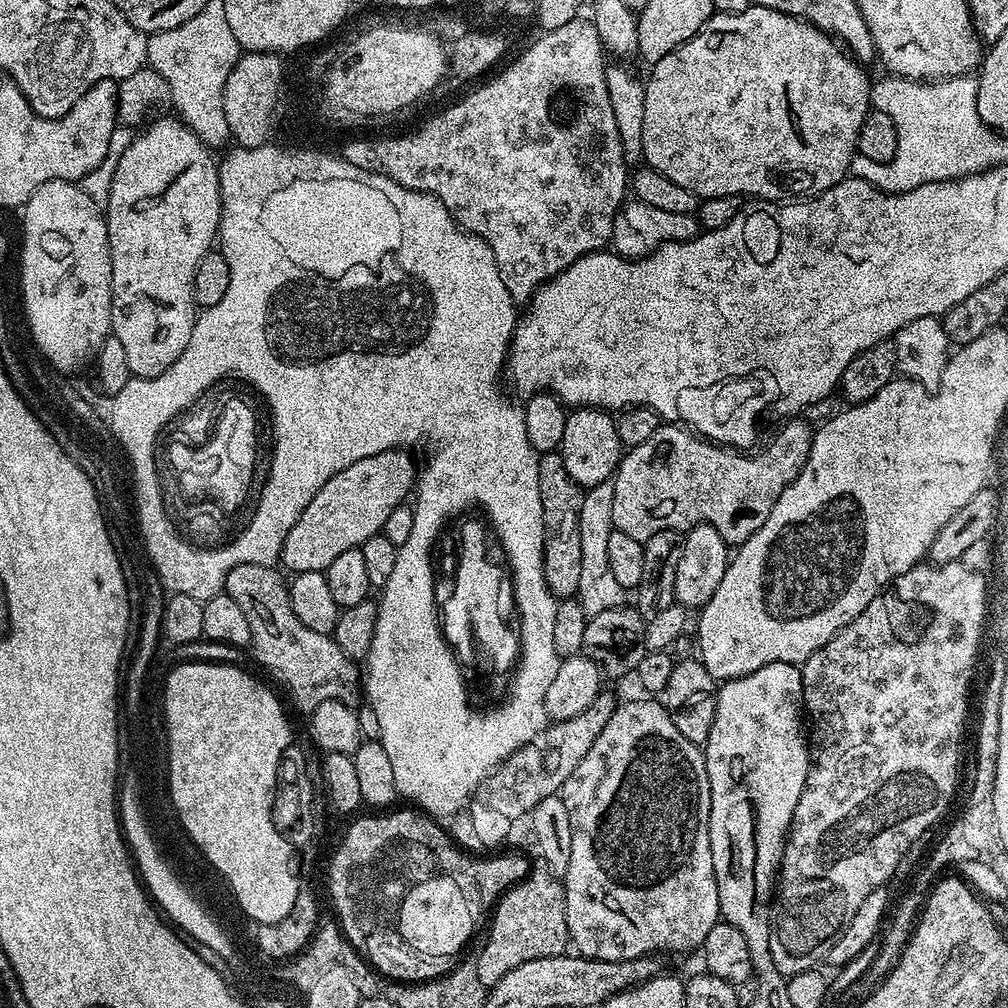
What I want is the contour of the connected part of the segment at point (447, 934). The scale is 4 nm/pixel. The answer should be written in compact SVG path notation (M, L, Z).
M432 876L422 886L415 887L403 903L403 943L424 958L452 958L472 936L474 920L463 898L463 890L449 876Z

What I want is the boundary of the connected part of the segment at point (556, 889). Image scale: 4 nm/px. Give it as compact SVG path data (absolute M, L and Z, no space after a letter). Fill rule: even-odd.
M546 866L533 867L525 880L513 884L494 905L496 913L492 916L492 925L488 928L488 941L480 952L480 957L474 960L478 982L482 982L485 989L493 986L510 970L522 966L522 962L534 962L534 958L550 958L563 956L569 951L568 927L566 926L566 910L564 909L564 885Z

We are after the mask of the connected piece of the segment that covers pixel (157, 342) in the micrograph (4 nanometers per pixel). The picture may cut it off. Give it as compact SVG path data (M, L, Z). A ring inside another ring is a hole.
M179 119L156 120L143 129L144 133L137 135L132 144L121 155L117 170L114 171L113 184L109 188L109 198L106 203L106 223L108 225L108 249L112 259L112 331L115 343L126 350L126 362L129 373L141 380L149 380L165 372L186 350L186 342L190 342L190 334L196 325L198 309L192 300L192 283L198 262L213 247L220 230L220 173L217 161L212 161L213 153L200 143L200 139L192 133Z

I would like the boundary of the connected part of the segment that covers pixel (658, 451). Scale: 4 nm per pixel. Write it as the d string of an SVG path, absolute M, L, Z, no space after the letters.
M788 420L781 426L780 433L769 442L768 449L765 452L760 452L757 456L744 456L748 454L741 454L739 451L729 450L727 447L715 442L709 442L707 439L693 434L687 427L677 426L672 422L661 423L660 428L654 430L654 434L650 434L650 438L646 438L646 442L627 449L620 457L620 465L616 468L614 479L611 481L614 486L614 518L612 519L614 528L618 531L624 531L630 537L643 542L662 530L670 530L671 528L687 530L693 528L696 524L709 524L714 526L714 530L718 530L718 534L722 534L722 538L729 546L745 544L762 526L762 522L766 522L766 518L770 518L770 510L774 510L778 498L782 498L782 494L795 482L798 474L806 466L806 458L810 454L813 435L813 425L808 425L804 420Z

